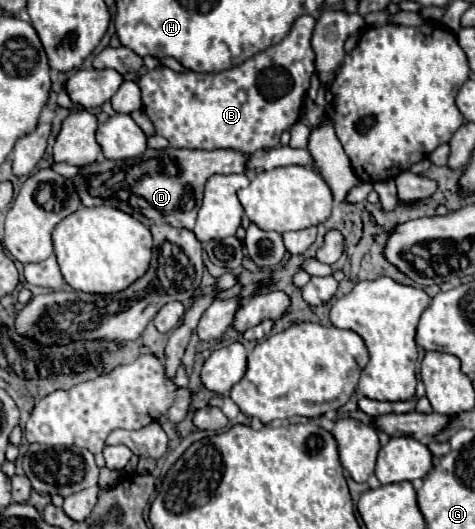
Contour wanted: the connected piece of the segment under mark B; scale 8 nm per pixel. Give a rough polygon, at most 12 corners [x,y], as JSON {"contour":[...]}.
{"contour":[[313,16],[219,74],[137,82],[173,148],[279,146],[301,118]]}

